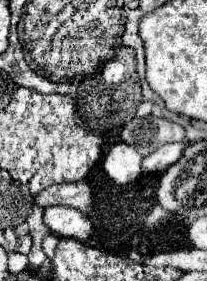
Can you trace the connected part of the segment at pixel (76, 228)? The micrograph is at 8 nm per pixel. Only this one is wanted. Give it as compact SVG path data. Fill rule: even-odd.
M55 205L43 209L43 223L59 237L71 237L77 241L87 241L91 237L91 221L77 209Z

